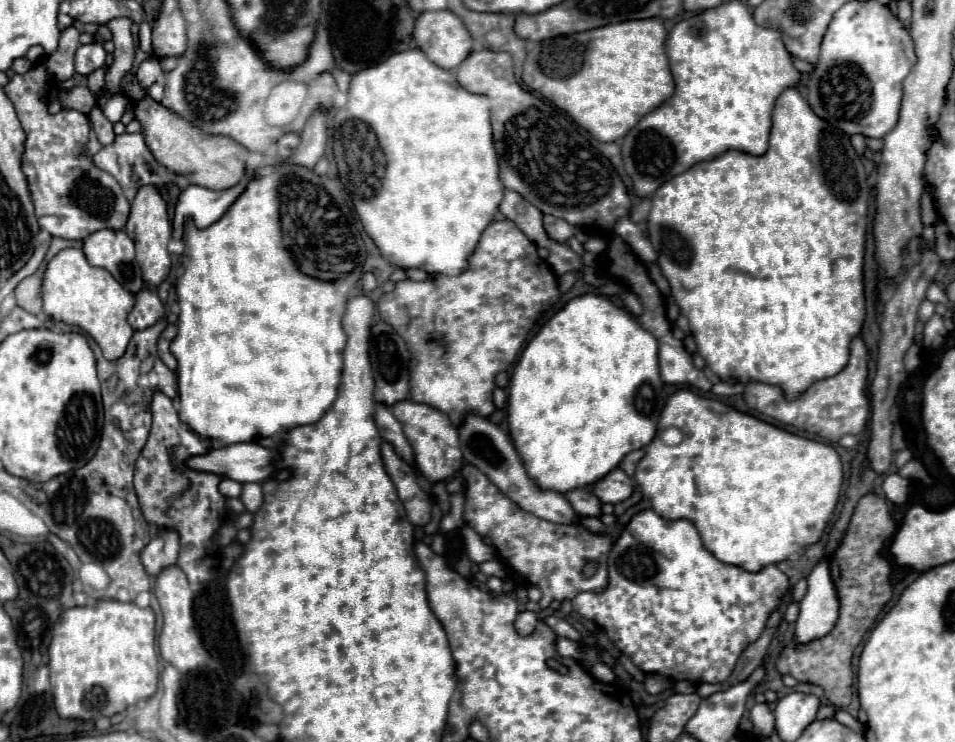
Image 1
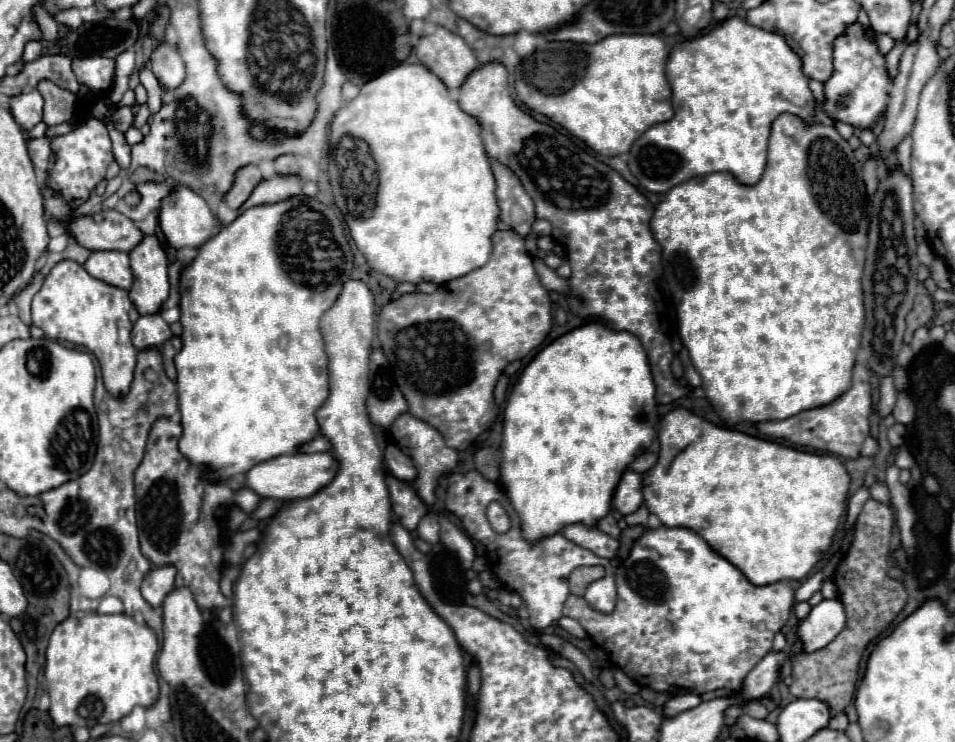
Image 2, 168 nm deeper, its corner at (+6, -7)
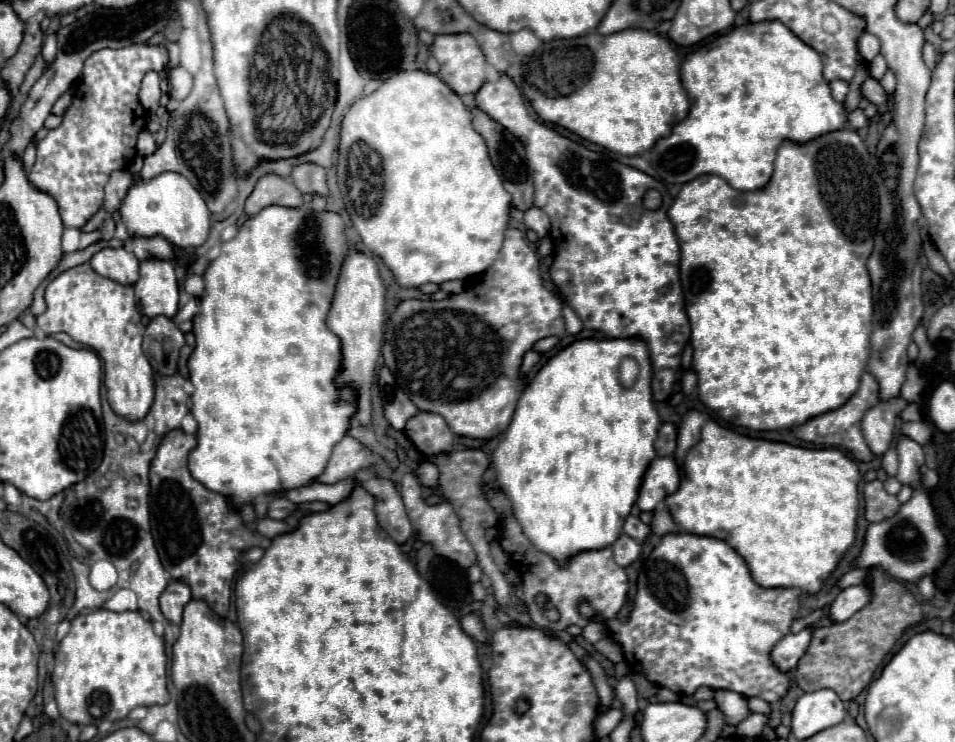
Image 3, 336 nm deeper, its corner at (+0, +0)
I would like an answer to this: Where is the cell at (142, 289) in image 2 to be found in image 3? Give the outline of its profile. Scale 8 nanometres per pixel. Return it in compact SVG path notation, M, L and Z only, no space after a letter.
M145 260L141 262L141 278L133 286L137 302L147 318L177 314L179 286L169 260Z

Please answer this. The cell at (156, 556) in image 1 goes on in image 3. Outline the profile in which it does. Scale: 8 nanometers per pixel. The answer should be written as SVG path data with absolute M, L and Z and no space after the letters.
M171 582L163 596L161 596L161 610L163 616L171 622L171 624L181 624L183 620L183 608L191 602L191 590L187 588L187 584L183 582Z

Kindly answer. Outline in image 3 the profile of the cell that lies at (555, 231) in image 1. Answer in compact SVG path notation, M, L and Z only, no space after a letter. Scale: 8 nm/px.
M531 206L529 210L525 210L525 214L523 214L523 224L525 224L525 228L535 230L539 238L545 238L545 236L549 234L549 230L551 230L551 220L549 220L549 216L547 216L541 208L535 208L535 206Z

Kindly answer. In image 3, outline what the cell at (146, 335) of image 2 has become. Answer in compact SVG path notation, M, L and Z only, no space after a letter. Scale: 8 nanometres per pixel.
M167 316L153 318L143 336L143 352L153 370L161 376L173 376L177 372L179 348L183 344L183 332Z

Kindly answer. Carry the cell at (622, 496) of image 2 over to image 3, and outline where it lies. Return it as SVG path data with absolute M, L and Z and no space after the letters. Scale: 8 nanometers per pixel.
M657 456L645 472L637 506L643 512L653 512L659 502L679 488L679 466L671 456Z

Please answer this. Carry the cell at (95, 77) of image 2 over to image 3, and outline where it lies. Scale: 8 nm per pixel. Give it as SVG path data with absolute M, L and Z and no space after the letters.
M131 44L127 48L111 50L103 48L93 52L83 68L81 74L81 84L77 86L73 94L73 102L63 114L61 126L53 128L47 132L47 136L37 144L37 160L35 166L29 172L29 184L49 196L57 202L61 220L65 228L83 228L87 220L101 208L103 204L103 188L109 180L109 174L115 170L125 170L133 162L137 150L137 136L141 130L145 130L147 124L147 110L139 102L139 90L141 90L141 80L147 72L155 70L161 74L167 68L169 54L163 44L151 46L151 44Z

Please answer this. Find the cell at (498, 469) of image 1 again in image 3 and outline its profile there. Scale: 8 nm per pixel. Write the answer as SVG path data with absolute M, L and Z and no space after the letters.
M625 534L625 546L623 546L623 540L619 538L615 544L613 544L613 554L615 554L615 562L621 566L621 568L627 568L631 566L639 554L641 554L641 544L637 540L633 540L631 536Z

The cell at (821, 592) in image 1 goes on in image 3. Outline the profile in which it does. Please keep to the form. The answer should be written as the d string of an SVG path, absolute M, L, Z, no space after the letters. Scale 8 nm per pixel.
M867 584L861 586L849 586L839 592L839 596L829 606L829 618L833 622L843 622L851 618L857 610L867 606L871 602L871 588Z

